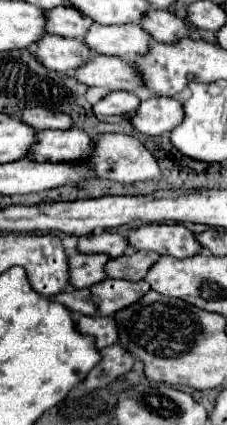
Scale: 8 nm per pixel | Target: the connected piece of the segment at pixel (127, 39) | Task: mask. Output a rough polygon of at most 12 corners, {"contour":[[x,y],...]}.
{"contour":[[98,25],[88,49],[126,57],[148,51],[152,37],[138,25]]}

